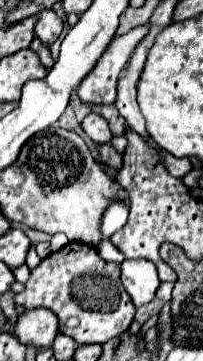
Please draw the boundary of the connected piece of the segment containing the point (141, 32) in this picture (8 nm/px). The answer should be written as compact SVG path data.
M149 24L135 26L123 36L113 38L111 46L103 52L103 58L99 58L99 66L83 78L79 84L79 98L85 104L113 104L117 98L117 82L119 82L119 72L123 66L129 62L135 46L147 36Z

